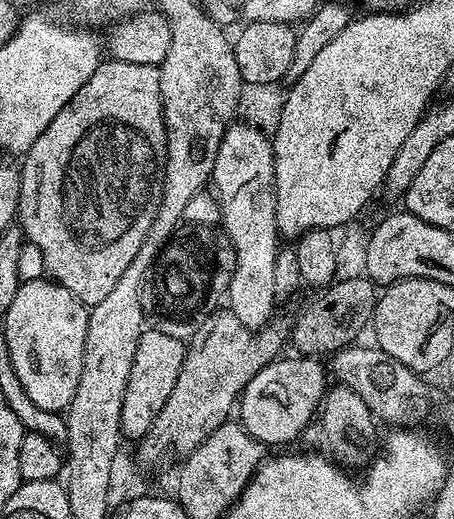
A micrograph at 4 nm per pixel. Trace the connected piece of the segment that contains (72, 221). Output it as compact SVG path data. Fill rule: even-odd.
M103 59L100 60L97 71L93 71L89 83L85 83L85 87L81 87L81 91L77 91L77 95L73 95L73 99L69 99L69 103L65 103L61 111L57 111L57 119L53 119L53 123L49 123L49 127L45 127L45 131L37 135L37 143L33 143L33 147L29 147L29 151L22 154L19 171L21 203L17 218L18 228L22 229L26 240L32 241L40 249L45 259L46 276L61 287L65 287L65 291L72 293L84 305L90 307L101 303L101 299L105 299L105 295L113 291L117 279L125 275L125 267L129 267L129 263L137 259L137 251L141 251L141 243L145 243L147 232L151 229L155 218L157 190L161 185L161 162L166 152L167 128L163 122L163 100L158 68L145 63L125 63L114 59Z

